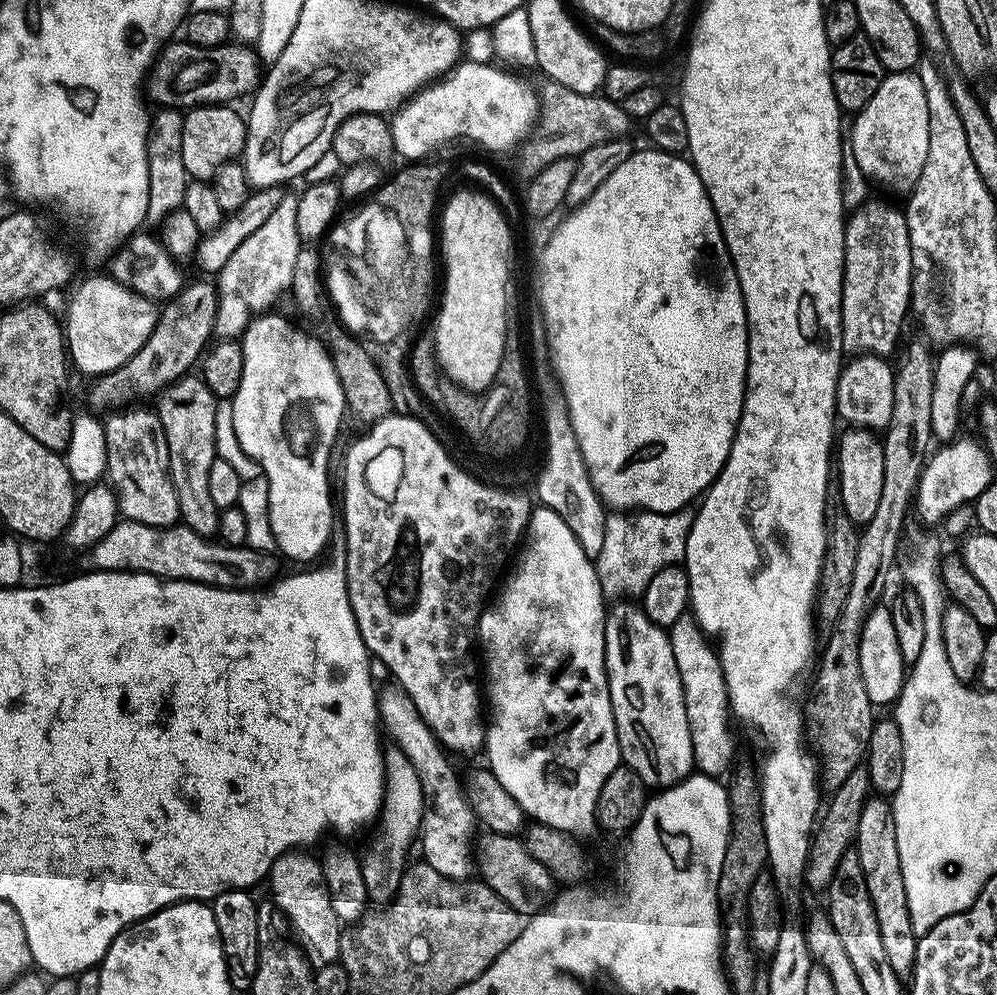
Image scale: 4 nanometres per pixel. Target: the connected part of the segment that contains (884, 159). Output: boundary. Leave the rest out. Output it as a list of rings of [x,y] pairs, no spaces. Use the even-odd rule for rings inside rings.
[[[915,71],[910,72],[894,72],[885,75],[882,86],[878,86],[878,90],[874,90],[874,98],[870,98],[870,102],[866,102],[866,106],[862,111],[855,113],[852,124],[852,140],[850,136],[850,154],[858,162],[858,166],[862,170],[862,174],[873,185],[881,184],[884,188],[889,188],[892,192],[904,192],[903,194],[911,193],[915,188],[918,178],[922,174],[922,166],[926,166],[926,154],[930,150],[930,114],[926,110],[926,90],[922,90],[922,82],[919,75]]]

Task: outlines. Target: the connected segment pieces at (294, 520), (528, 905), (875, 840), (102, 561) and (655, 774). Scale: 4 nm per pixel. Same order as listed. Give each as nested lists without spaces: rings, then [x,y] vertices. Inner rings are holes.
[[[265,315],[257,319],[249,327],[242,340],[244,350],[244,365],[242,366],[242,382],[236,395],[230,401],[232,417],[234,418],[234,434],[238,434],[238,442],[242,442],[242,450],[260,462],[260,471],[268,480],[270,486],[270,530],[276,539],[276,547],[281,557],[289,556],[292,560],[312,560],[324,548],[328,535],[332,532],[332,496],[328,493],[328,455],[332,452],[332,443],[340,430],[340,422],[346,417],[344,395],[342,386],[338,382],[338,374],[332,365],[332,357],[328,355],[325,345],[316,340],[311,340],[304,332],[292,328],[288,320],[280,316]]]
[[[501,832],[483,833],[484,837],[479,837],[480,849],[475,849],[474,860],[480,863],[479,879],[483,883],[489,884],[514,910],[518,910],[526,918],[531,918],[541,911],[544,899],[548,896],[548,891],[554,888],[554,880],[544,880],[544,872],[536,868],[536,859],[532,857],[524,846],[523,839],[519,835],[507,836]]]
[[[870,798],[864,803],[862,818],[854,841],[866,878],[866,890],[878,918],[878,934],[882,938],[882,950],[886,950],[886,962],[891,975],[896,978],[911,977],[916,966],[917,935],[910,920],[910,906],[906,902],[906,882],[902,882],[902,870],[898,858],[898,838],[892,817],[892,805],[884,798]]]
[[[125,519],[117,522],[114,530],[106,534],[106,538],[92,545],[91,567],[97,572],[145,572],[159,576],[161,581],[189,580],[211,588],[233,590],[256,590],[259,589],[256,588],[259,584],[271,585],[281,575],[281,561],[275,555],[256,552],[247,546],[219,547],[215,548],[205,537],[194,534],[194,530],[183,526],[151,528],[137,520]],[[227,560],[228,564],[224,564]]]
[[[620,602],[615,605],[616,608],[611,609],[610,615],[604,621],[604,667],[608,669],[608,689],[610,690],[610,698],[612,699],[612,713],[614,714],[614,722],[616,723],[616,733],[618,734],[618,742],[620,743],[620,759],[629,768],[633,768],[638,774],[638,778],[642,778],[642,782],[647,784],[652,790],[667,790],[676,787],[681,780],[687,780],[694,772],[694,761],[692,758],[692,739],[690,738],[690,726],[686,718],[686,706],[684,705],[684,691],[682,690],[682,682],[678,674],[678,666],[674,662],[674,650],[669,633],[665,629],[660,628],[657,624],[652,624],[646,618],[646,614],[639,607],[631,608],[631,603]]]

